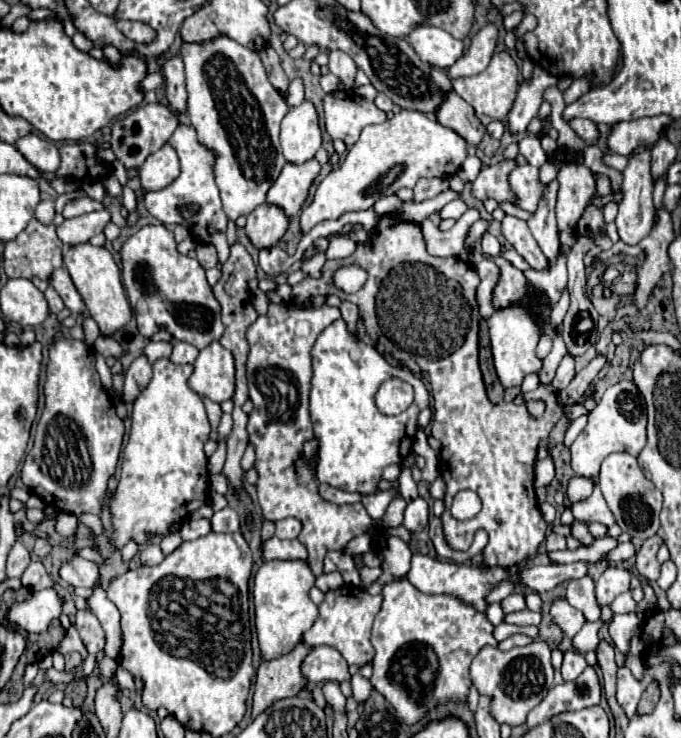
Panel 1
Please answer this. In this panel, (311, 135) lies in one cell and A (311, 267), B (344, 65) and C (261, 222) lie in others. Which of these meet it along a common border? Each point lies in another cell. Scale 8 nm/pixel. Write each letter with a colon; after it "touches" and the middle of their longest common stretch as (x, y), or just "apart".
A: apart
B: apart
C: apart

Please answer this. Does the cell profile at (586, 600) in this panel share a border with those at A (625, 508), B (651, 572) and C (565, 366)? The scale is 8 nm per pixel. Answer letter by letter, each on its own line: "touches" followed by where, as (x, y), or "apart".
A: apart
B: apart
C: apart

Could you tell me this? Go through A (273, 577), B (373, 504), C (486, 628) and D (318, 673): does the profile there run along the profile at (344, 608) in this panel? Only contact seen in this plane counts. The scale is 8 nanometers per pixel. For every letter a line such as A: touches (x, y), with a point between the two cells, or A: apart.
A: touches (312, 624)
B: apart
C: touches (371, 628)
D: touches (336, 650)

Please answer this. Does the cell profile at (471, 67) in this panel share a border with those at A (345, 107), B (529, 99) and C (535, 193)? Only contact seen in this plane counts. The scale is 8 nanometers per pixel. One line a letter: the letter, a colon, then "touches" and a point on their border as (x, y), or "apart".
A: apart
B: apart
C: apart

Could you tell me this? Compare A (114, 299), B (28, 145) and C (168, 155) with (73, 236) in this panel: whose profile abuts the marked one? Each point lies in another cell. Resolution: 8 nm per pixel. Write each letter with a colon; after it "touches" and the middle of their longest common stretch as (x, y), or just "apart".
A: touches (76, 244)
B: apart
C: apart

